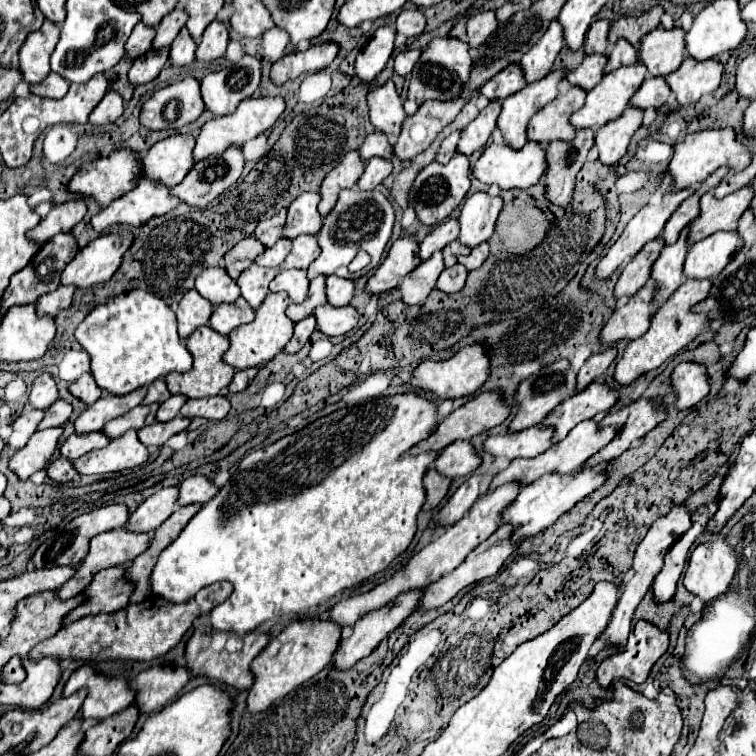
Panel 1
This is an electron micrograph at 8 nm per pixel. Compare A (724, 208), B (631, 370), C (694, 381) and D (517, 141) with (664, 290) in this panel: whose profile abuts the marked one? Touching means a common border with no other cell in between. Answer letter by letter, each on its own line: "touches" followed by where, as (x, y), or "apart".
A: touches (685, 240)
B: touches (673, 292)
C: apart
D: apart

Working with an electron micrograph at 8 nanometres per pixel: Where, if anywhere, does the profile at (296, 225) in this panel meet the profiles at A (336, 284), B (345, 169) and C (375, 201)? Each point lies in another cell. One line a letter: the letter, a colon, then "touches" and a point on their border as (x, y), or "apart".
A: apart
B: touches (319, 203)
C: touches (321, 225)

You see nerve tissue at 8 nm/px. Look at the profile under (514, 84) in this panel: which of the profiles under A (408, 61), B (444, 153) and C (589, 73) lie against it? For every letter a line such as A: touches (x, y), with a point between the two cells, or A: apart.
A: apart
B: apart
C: apart

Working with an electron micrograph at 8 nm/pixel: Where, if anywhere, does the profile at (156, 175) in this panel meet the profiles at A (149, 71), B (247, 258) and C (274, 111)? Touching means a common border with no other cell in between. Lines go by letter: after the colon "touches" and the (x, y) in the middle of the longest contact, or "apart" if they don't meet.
A: apart
B: apart
C: touches (192, 152)

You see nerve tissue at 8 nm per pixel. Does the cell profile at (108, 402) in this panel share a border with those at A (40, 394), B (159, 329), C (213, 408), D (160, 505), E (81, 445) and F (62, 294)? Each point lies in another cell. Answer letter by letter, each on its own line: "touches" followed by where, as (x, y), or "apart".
A: apart
B: touches (124, 394)
C: apart
D: apart
E: touches (88, 432)
F: apart

